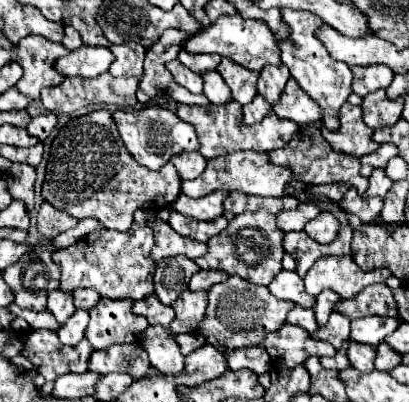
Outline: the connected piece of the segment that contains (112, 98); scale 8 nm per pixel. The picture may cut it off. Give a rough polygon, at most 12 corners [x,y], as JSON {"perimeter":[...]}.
{"perimeter":[[67,77],[41,91],[45,109],[137,105],[137,77]]}

